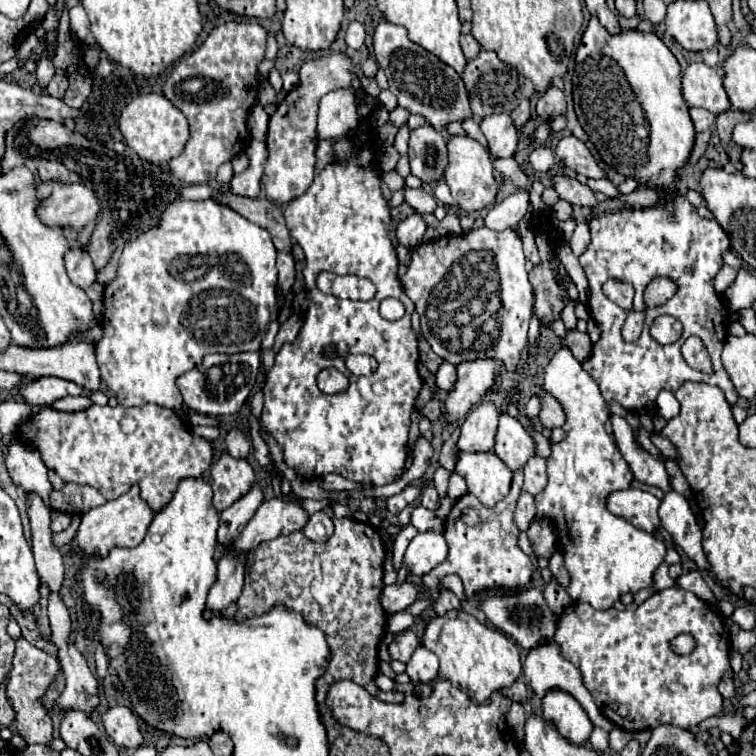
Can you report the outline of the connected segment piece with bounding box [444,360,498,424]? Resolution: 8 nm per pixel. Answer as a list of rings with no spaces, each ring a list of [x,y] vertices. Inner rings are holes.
[[[476,360],[476,362],[462,362],[458,366],[458,378],[444,402],[444,418],[448,424],[454,424],[476,406],[484,394],[490,390],[496,378],[498,362],[492,360]]]

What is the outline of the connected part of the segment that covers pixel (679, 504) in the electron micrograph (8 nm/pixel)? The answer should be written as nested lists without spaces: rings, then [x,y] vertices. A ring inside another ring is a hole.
[[[668,492],[660,504],[660,522],[662,528],[668,530],[676,542],[700,570],[708,570],[708,560],[702,552],[700,528],[694,512],[690,510],[688,500],[678,492]]]

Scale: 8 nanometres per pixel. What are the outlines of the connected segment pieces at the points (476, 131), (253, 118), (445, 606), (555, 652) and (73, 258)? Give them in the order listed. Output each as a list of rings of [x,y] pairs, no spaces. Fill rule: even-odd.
[[[464,118],[464,120],[462,120],[462,128],[466,130],[466,134],[468,134],[468,136],[476,138],[482,146],[486,146],[486,138],[482,136],[480,126],[478,126],[478,122],[476,122],[476,120],[472,120],[472,118]]]
[[[256,104],[248,116],[248,130],[256,140],[266,140],[266,128],[268,128],[268,114],[260,104]]]
[[[442,588],[442,596],[438,596],[438,598],[434,600],[432,610],[434,610],[434,614],[440,616],[440,614],[446,614],[448,610],[452,610],[452,608],[460,608],[460,602],[458,602],[456,594],[450,592],[448,588]]]
[[[552,642],[552,646],[538,646],[536,650],[530,650],[528,656],[526,656],[526,660],[524,660],[524,678],[526,678],[526,682],[530,684],[530,688],[534,690],[534,694],[536,694],[540,700],[542,700],[542,698],[546,696],[546,692],[550,692],[550,690],[568,692],[570,696],[574,696],[574,698],[580,702],[580,706],[586,710],[588,718],[592,720],[592,724],[594,724],[596,728],[602,728],[602,730],[606,730],[608,733],[614,728],[614,724],[612,724],[610,720],[606,720],[598,706],[594,704],[592,694],[590,694],[588,688],[584,686],[584,678],[582,678],[580,670],[560,656],[558,644]]]
[[[70,248],[64,262],[74,286],[88,290],[96,282],[96,270],[92,266],[92,258],[84,248]]]

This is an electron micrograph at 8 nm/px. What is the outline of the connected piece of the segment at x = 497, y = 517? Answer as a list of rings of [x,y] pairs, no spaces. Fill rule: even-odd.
[[[518,468],[512,478],[512,488],[508,496],[496,506],[488,508],[474,494],[464,494],[444,520],[444,538],[448,542],[448,556],[442,564],[430,570],[422,578],[422,586],[426,590],[438,588],[440,580],[446,574],[458,574],[464,582],[466,598],[472,598],[476,592],[486,588],[516,588],[530,584],[532,562],[518,548],[518,526],[514,524],[514,506],[522,490],[522,470]]]

